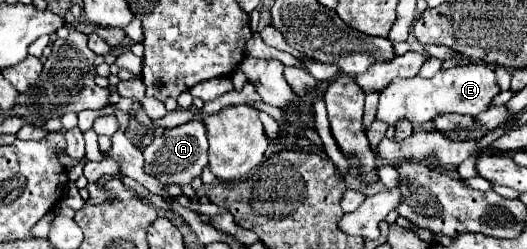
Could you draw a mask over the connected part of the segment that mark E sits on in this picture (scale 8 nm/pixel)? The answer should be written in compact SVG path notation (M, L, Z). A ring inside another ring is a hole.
M471 62L467 66L453 66L449 70L441 70L435 78L397 78L389 86L385 86L379 94L379 106L375 120L385 122L387 126L397 126L401 120L411 122L413 126L423 126L433 122L439 114L467 114L477 116L487 110L491 98L499 92L495 84L495 72L487 64Z

